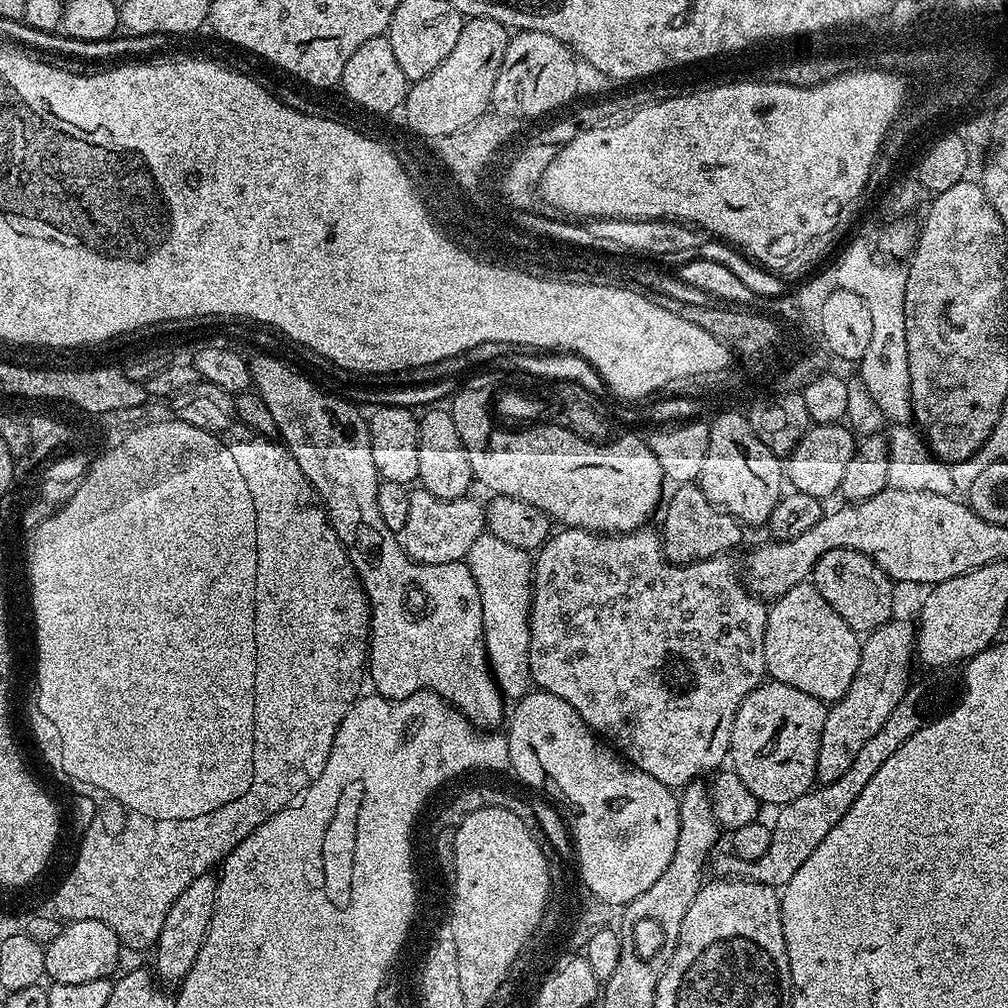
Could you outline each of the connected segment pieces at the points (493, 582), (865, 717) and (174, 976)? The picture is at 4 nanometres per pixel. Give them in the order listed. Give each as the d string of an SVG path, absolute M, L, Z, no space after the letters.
M485 534L470 546L466 563L478 584L478 598L482 598L482 630L492 677L509 701L521 700L533 687L528 661L528 607L532 604L533 557L518 550L518 546L502 542L502 538Z
M893 618L888 623L883 624L880 628L873 628L871 632L867 633L863 637L860 645L860 665L858 666L858 674L854 674L854 682L850 682L850 690L846 690L846 694L843 698L835 701L828 708L826 714L826 722L822 726L822 738L820 739L820 745L818 746L818 762L816 763L816 779L820 784L829 784L835 782L836 779L842 778L842 774L846 774L846 770L850 770L850 766L854 763L854 757L858 755L858 750L862 750L862 746L866 746L866 741L870 738L874 738L874 733L879 730L880 727L886 722L886 718L890 718L890 713L894 711L894 706L898 706L898 702L906 694L906 690L910 686L910 680L908 675L912 672L912 660L914 664L914 657L916 656L916 628L908 620L899 620L899 618Z
M215 875L199 876L194 878L194 882L190 882L190 886L186 886L186 890L182 890L182 894L178 894L178 898L174 898L174 906L170 906L166 922L162 922L162 930L154 945L154 953L156 952L154 972L161 981L164 979L179 982L190 970L190 966L194 966L194 958L198 958L198 950L202 950L202 942L208 935L208 927L212 921L216 882Z

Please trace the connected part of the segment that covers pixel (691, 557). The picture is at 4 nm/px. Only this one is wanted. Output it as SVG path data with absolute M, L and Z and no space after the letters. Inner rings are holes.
M699 483L677 484L674 491L676 493L672 497L667 497L663 509L662 547L665 560L672 564L692 564L696 560L709 560L712 556L731 553L731 548L739 546L746 532L745 525L732 513L717 508L700 489Z

